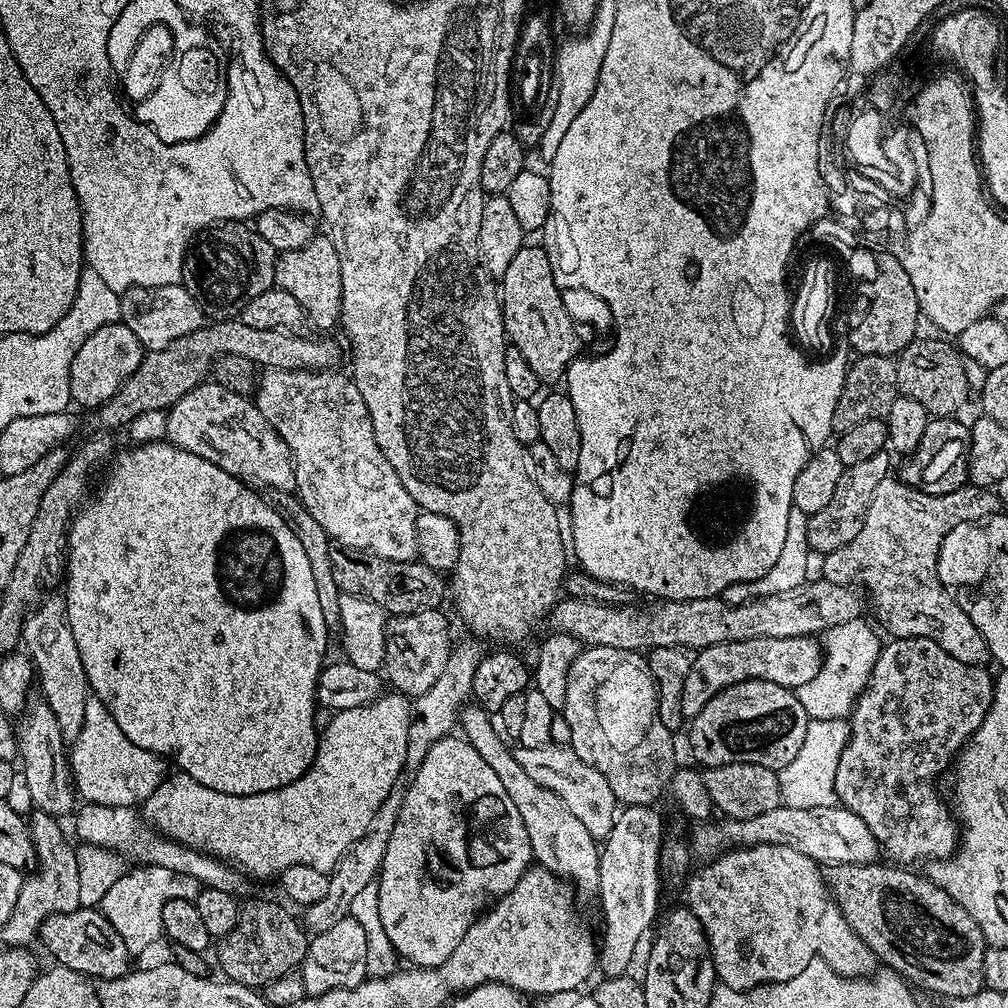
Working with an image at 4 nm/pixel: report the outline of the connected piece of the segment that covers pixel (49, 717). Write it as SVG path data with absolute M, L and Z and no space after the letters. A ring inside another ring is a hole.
M32 698L24 705L18 720L20 726L18 722L15 731L18 764L22 769L22 786L24 782L29 798L36 803L35 807L39 811L57 818L68 815L71 817L78 804L78 793L72 781L70 748L62 726L58 726L58 718L54 718L54 710L50 710L44 699Z

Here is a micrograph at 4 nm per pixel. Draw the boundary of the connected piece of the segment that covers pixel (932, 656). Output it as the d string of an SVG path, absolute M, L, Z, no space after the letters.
M901 636L889 639L883 645L878 654L878 662L874 662L874 670L870 674L868 684L864 688L864 693L856 699L856 705L853 706L850 713L850 731L848 741L840 755L838 770L836 771L836 799L843 807L850 809L866 826L870 828L870 834L880 843L883 855L889 861L895 862L900 866L912 866L915 860L924 860L923 862L932 862L937 858L947 858L956 851L958 847L958 824L950 813L944 809L944 804L940 801L938 793L932 789L931 780L943 770L944 767L953 763L954 757L960 749L968 742L969 736L982 726L986 714L992 705L992 695L994 694L994 676L988 673L987 667L979 664L967 664L958 662L954 654L946 654L938 642L930 638L902 638Z

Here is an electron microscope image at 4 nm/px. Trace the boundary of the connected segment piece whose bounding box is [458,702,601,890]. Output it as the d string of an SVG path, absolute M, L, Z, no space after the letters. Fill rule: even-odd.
M475 702L469 703L460 710L458 728L463 739L468 740L470 746L474 746L474 750L478 750L479 756L490 766L490 770L494 770L494 774L506 789L506 795L513 800L515 808L518 809L518 814L522 814L526 834L530 834L533 861L561 878L577 880L591 890L598 889L601 853L598 842L590 834L590 830L586 830L586 826L582 826L582 822L574 818L574 814L570 814L566 802L562 802L562 798L558 798L554 790L538 786L538 782L534 782L534 778L530 778L530 774L522 770L515 751L504 745L505 737L498 731L490 713Z

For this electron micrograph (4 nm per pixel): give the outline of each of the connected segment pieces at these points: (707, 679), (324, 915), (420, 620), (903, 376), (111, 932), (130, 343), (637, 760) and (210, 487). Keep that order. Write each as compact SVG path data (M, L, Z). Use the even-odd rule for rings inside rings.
M795 636L794 638L750 638L738 642L722 642L696 652L694 666L686 674L686 686L682 686L682 710L685 717L697 716L724 688L747 680L769 680L798 690L818 674L824 665L822 644L815 636Z
M397 786L390 790L382 806L378 806L378 810L374 812L366 834L362 834L362 838L358 838L358 842L354 842L354 846L350 846L346 854L342 854L342 858L332 869L328 878L330 887L326 889L325 896L319 902L309 904L303 909L302 924L309 933L330 930L330 926L335 926L337 922L342 922L342 918L350 916L351 903L357 897L358 890L362 890L379 877L382 858L386 858L386 845L390 843L390 834L394 834L394 822L398 822L398 810L402 810L403 797L403 787Z
M431 608L405 616L392 616L386 626L386 654L383 675L401 696L415 698L426 694L434 681L442 675L446 658L452 653L454 639L448 633L448 620L443 611Z
M920 338L908 343L896 356L898 370L897 393L913 398L926 407L929 415L934 418L948 418L955 415L966 402L970 389L968 386L967 367L959 351L947 339Z
M81 906L78 910L70 910L70 914L54 914L50 918L46 918L46 922L42 922L40 927L38 940L39 943L44 943L45 950L56 959L53 961L59 967L69 968L83 976L99 978L100 980L113 980L119 976L127 976L130 971L130 965L128 965L130 953L126 942L122 942L118 930L114 926L110 926L110 922L103 912L96 908Z
M107 324L82 346L78 346L78 354L74 354L74 362L70 362L70 394L72 395L72 404L80 408L99 409L100 405L105 404L110 397L119 390L122 382L138 370L138 366L144 361L146 349L138 342L134 330L125 324Z
M596 645L583 649L571 664L562 715L566 718L566 726L570 726L571 748L582 762L586 762L586 766L594 766L594 770L610 782L610 790L614 790L621 805L652 806L663 792L665 794L678 769L676 744L672 741L675 740L674 733L666 730L666 726L662 726L662 718L658 718L656 683L643 653Z
M160 440L140 444L133 452L117 451L100 493L96 497L93 495L68 525L68 585L62 589L62 595L74 642L78 642L78 654L82 654L89 689L95 699L101 700L106 710L110 710L122 734L126 734L134 746L142 746L142 750L150 750L169 761L172 759L177 764L175 767L194 778L194 782L227 796L278 790L306 774L316 757L318 743L316 683L326 663L324 651L328 648L330 633L322 618L322 606L318 606L310 561L306 558L306 550L302 550L302 542L294 538L294 530L290 530L286 521L261 498L259 491L226 474L226 470L207 458L198 458L198 454L190 454Z

